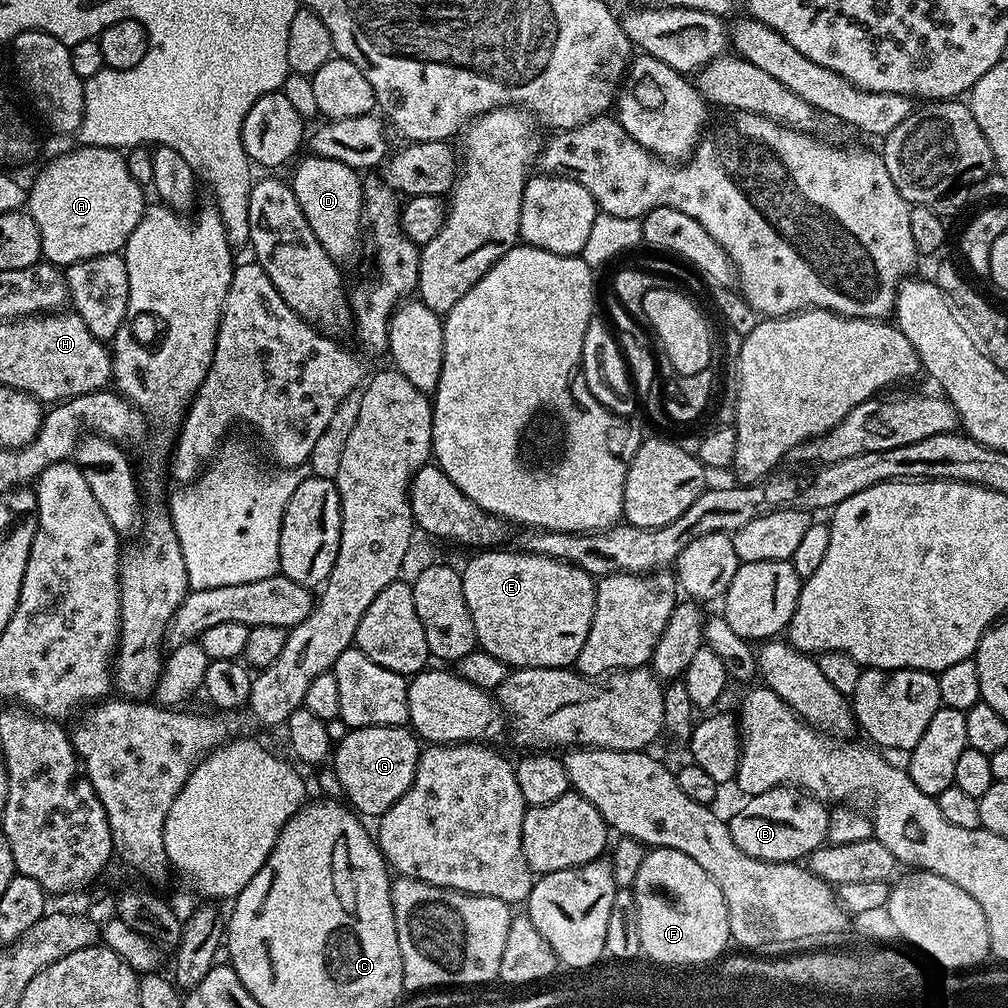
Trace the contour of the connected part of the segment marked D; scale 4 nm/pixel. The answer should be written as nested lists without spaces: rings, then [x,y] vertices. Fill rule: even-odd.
[[[313,154],[306,156],[305,160],[293,170],[292,176],[290,175],[294,198],[298,198],[298,206],[302,206],[302,214],[306,214],[306,222],[310,222],[310,230],[314,230],[314,238],[318,238],[318,242],[322,242],[322,250],[326,250],[326,254],[330,259],[343,262],[343,260],[348,260],[355,254],[356,247],[360,244],[360,224],[362,228],[362,221],[364,220],[364,185],[361,177],[358,175],[357,169],[351,168],[349,165],[343,165],[342,162],[332,161],[330,158],[315,156]]]

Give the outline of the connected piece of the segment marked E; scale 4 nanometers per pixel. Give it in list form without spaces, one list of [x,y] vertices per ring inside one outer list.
[[[484,550],[476,554],[465,568],[462,568],[462,590],[466,594],[466,606],[470,606],[470,618],[474,618],[474,634],[477,645],[483,651],[494,654],[504,664],[512,668],[572,668],[578,654],[582,650],[582,642],[586,642],[586,634],[590,634],[590,622],[596,609],[596,580],[589,572],[578,566],[568,564],[565,560],[555,560],[549,556],[539,556],[519,550]]]

